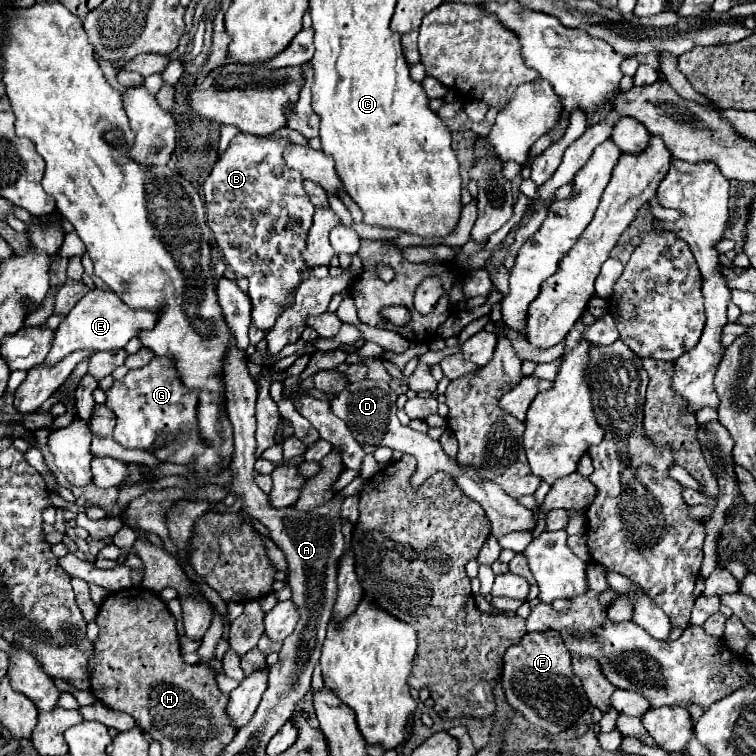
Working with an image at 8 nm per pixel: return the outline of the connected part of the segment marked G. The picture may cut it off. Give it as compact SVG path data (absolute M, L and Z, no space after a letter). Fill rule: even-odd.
M152 358L150 364L138 370L128 370L124 380L114 382L112 388L106 392L106 406L116 416L114 426L114 440L124 448L140 448L154 454L160 462L174 462L174 464L188 464L192 462L194 454L200 454L204 444L200 442L198 428L196 428L196 408L198 396L194 390L188 390L168 358Z

